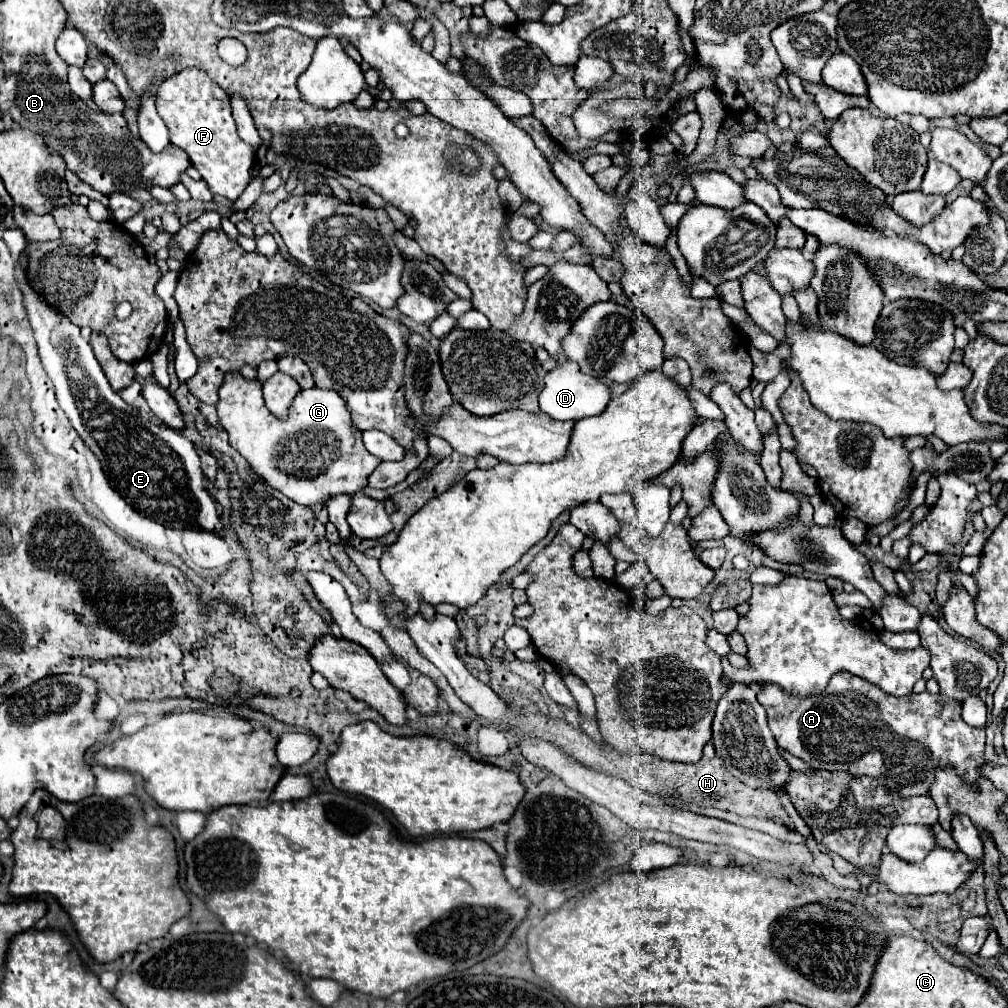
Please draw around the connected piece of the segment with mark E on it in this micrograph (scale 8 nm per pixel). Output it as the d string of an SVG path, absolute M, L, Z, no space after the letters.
M16 278L18 288L24 298L24 308L28 314L28 320L32 324L38 348L40 348L40 358L44 364L46 374L54 382L56 396L60 402L60 408L66 412L68 420L72 422L74 430L80 434L80 438L92 448L92 452L98 456L102 470L110 482L110 486L142 516L164 524L168 528L196 528L196 530L210 530L210 532L222 532L222 520L220 514L216 512L216 502L208 494L204 486L204 474L200 470L200 458L194 450L194 444L186 440L178 430L172 430L168 426L156 426L148 422L140 412L132 406L128 406L118 392L112 390L108 378L104 376L98 360L94 358L92 346L82 338L80 328L64 314L58 310L52 310L32 286L28 286L28 278Z

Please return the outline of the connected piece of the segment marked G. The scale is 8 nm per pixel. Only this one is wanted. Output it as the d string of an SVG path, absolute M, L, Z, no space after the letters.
M228 372L224 376L224 384L220 386L220 400L218 400L218 418L222 428L228 432L228 442L234 450L238 450L250 464L250 468L266 480L272 488L286 494L290 500L302 506L316 506L324 504L328 498L338 494L354 494L368 484L368 476L376 466L382 462L380 458L372 456L364 444L362 434L350 420L350 412L346 410L346 402L340 394L332 390L300 390L290 406L288 418L276 418L262 400L262 384L258 380L248 380L240 372Z

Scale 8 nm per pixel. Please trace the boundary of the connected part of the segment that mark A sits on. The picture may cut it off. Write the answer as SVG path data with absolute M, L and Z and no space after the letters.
M848 672L834 674L822 694L808 698L792 698L772 682L760 686L762 690L756 694L756 698L768 714L768 726L778 746L816 770L842 770L854 776L872 776L880 780L888 790L898 792L904 798L928 794L934 772L940 766L954 766L960 778L964 778L966 782L980 778L978 766L984 764L986 732L984 726L974 728L962 720L962 702L944 698L942 694L930 694L928 690L924 690L922 694L896 698L884 694L884 690L872 686L864 678L852 676Z

